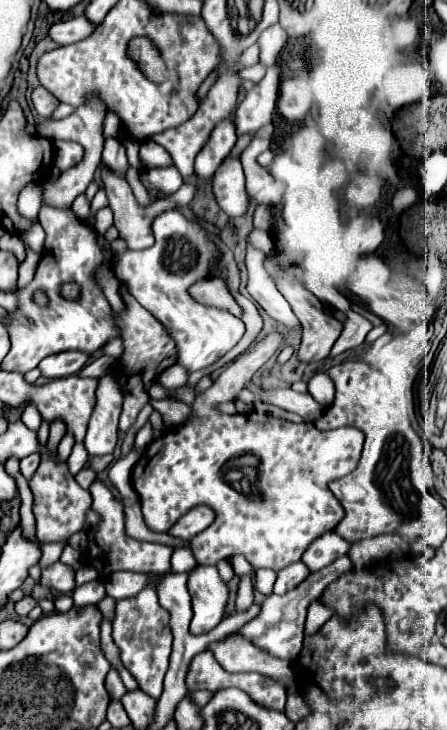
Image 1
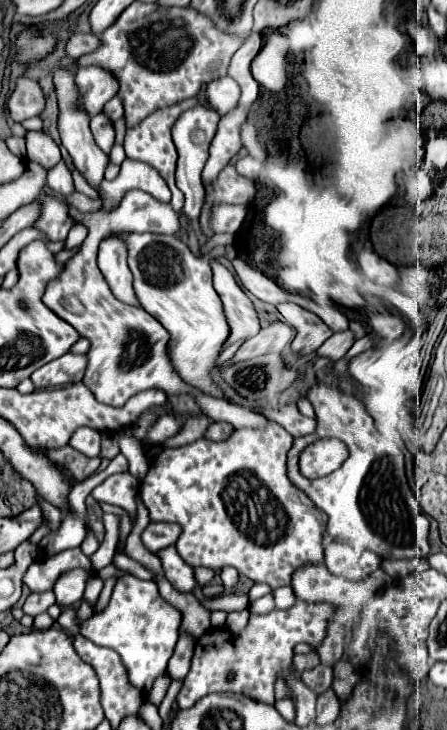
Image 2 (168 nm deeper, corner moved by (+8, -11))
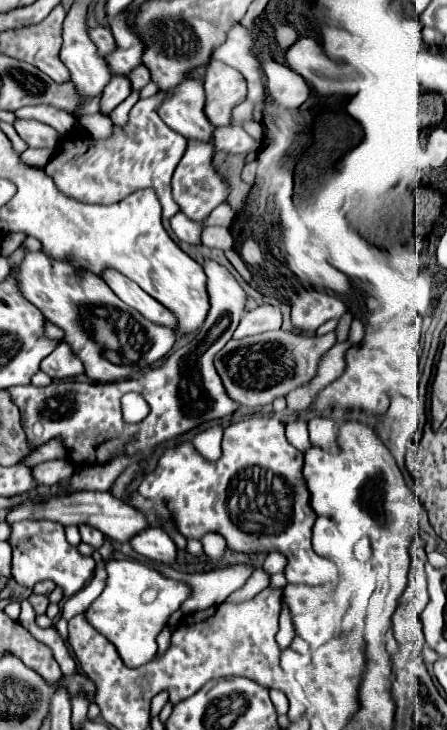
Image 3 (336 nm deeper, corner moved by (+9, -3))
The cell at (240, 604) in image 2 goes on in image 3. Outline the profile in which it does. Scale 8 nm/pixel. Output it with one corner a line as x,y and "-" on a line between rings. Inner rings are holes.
128,559
108,561
106,573
106,587
88,607
86,619
116,647
126,667
140,667
158,651
156,635
166,625
168,617
190,595
190,587
174,579
166,579
156,569

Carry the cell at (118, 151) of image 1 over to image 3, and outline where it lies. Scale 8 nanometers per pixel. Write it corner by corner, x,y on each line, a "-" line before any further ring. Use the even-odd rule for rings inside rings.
114,75
112,81
102,91
102,113
116,109
132,93
132,83
128,75

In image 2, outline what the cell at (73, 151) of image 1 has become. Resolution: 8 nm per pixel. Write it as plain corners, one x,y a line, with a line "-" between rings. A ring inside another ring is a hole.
29,131
25,141
29,161
35,161
45,169
53,169
61,161
59,145
45,131

